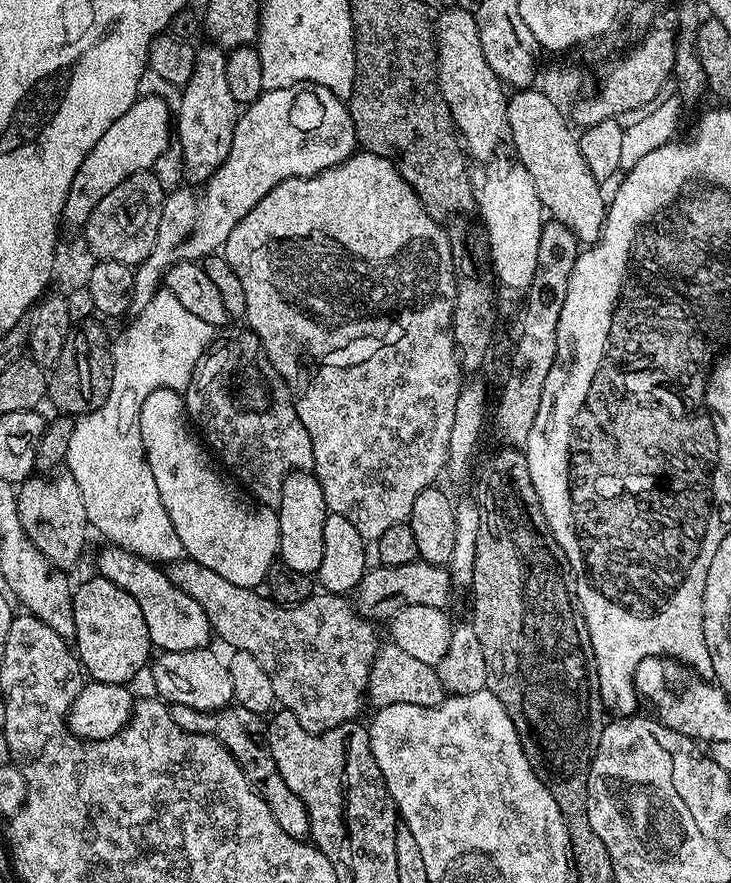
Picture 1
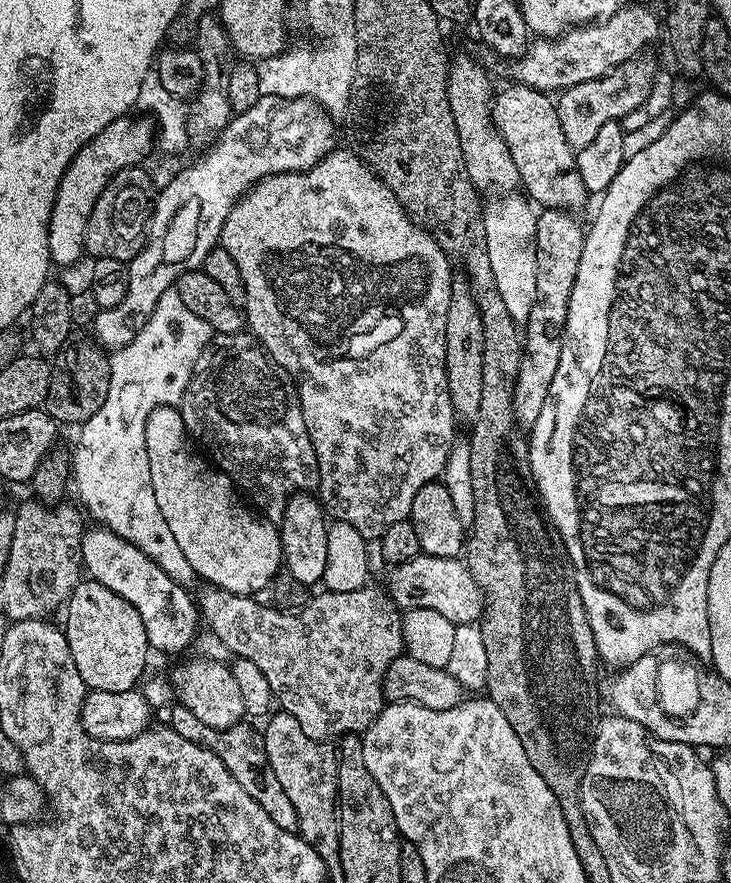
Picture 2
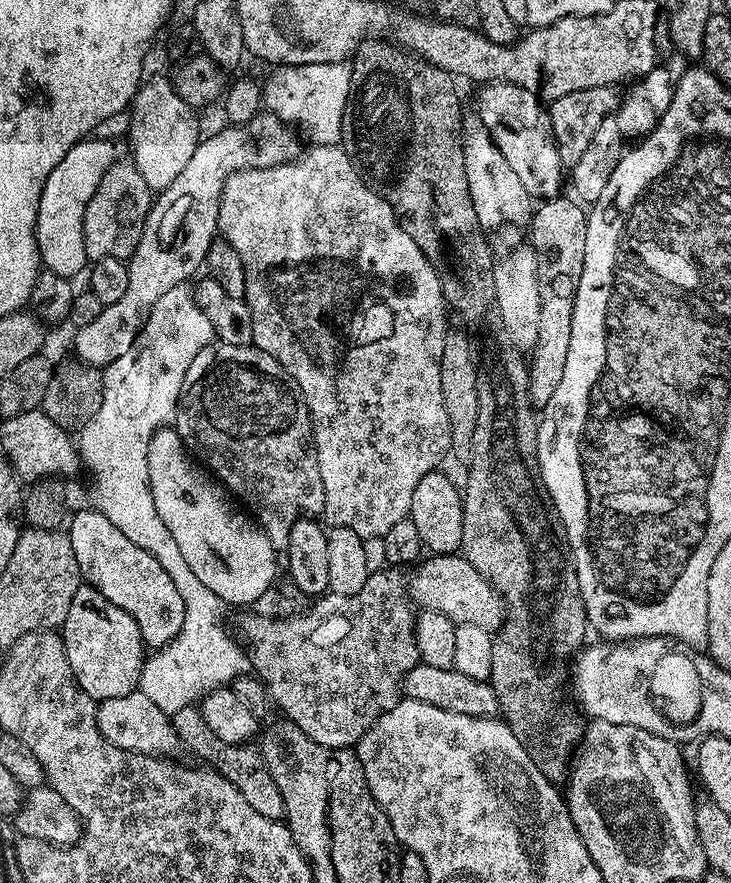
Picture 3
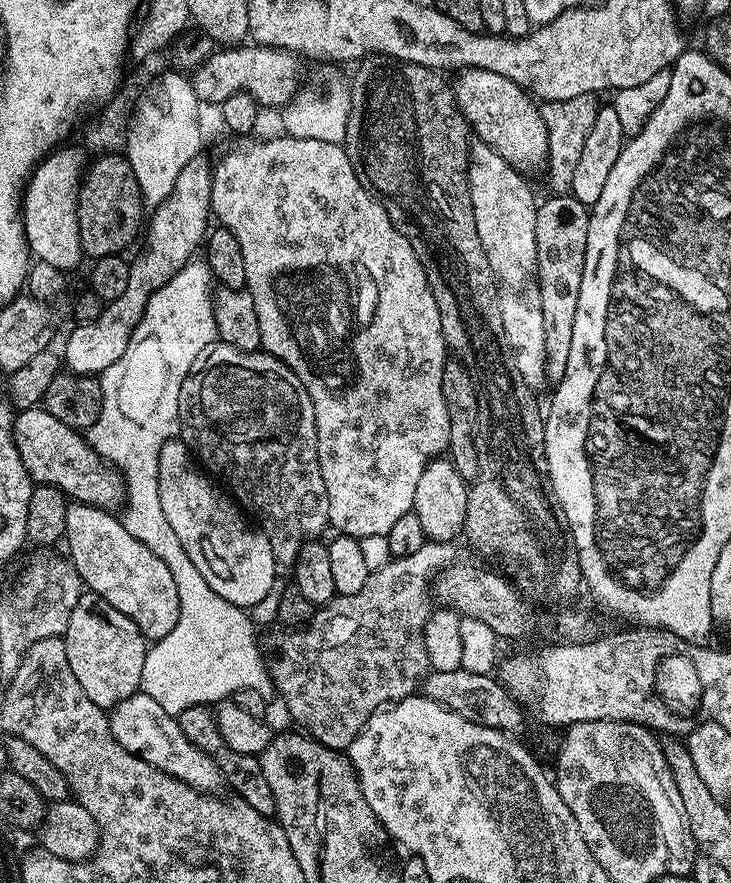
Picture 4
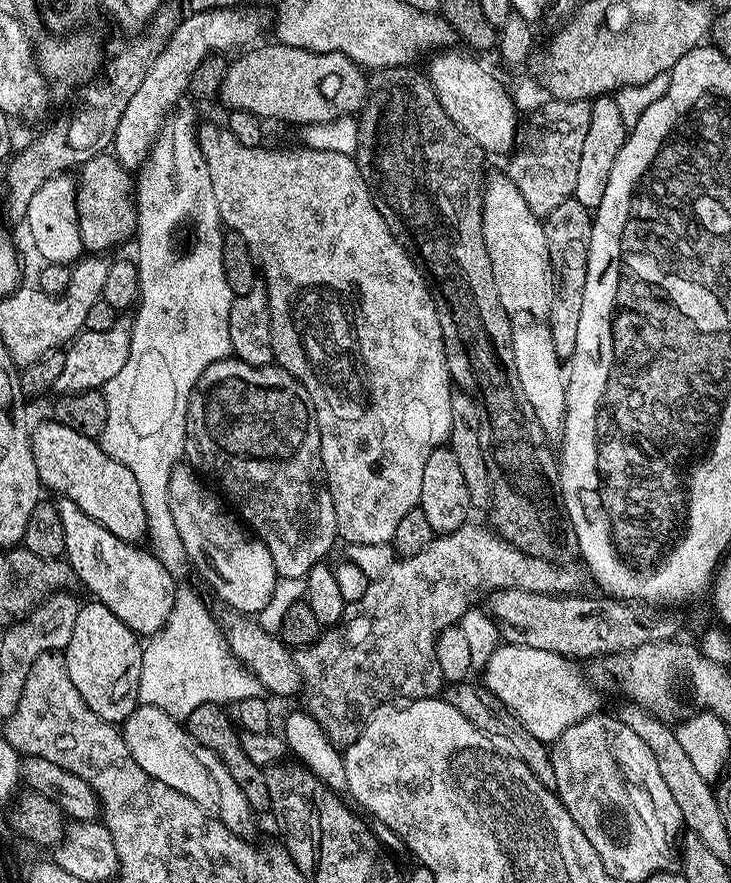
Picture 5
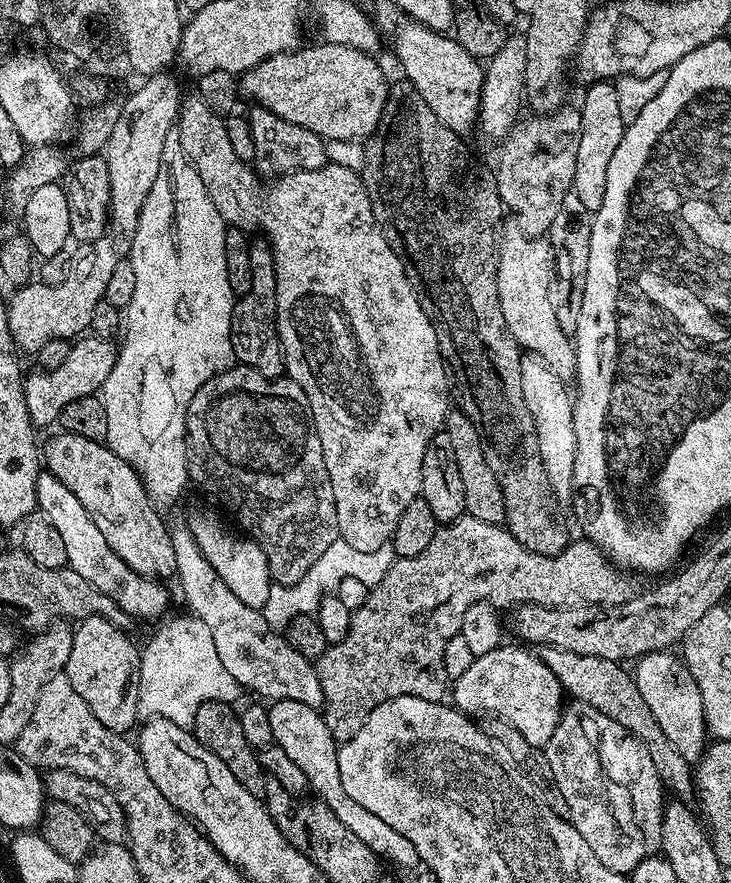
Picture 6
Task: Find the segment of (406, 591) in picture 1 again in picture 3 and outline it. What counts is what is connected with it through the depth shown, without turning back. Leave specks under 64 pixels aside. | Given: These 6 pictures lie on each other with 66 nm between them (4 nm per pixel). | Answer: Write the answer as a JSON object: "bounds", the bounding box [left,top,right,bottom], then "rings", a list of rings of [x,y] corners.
{"bounds":[407,554,506,633],"rings":[[[434,554],[415,565],[416,573],[407,581],[408,593],[417,609],[428,609],[444,614],[455,625],[470,623],[495,633],[506,623],[506,605],[486,577],[478,574],[463,554]]]}

